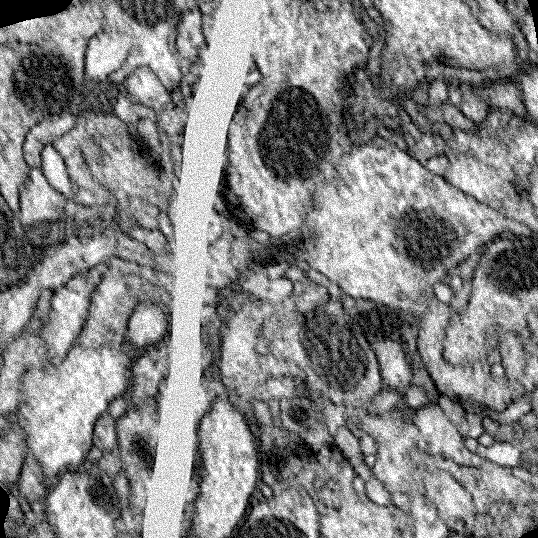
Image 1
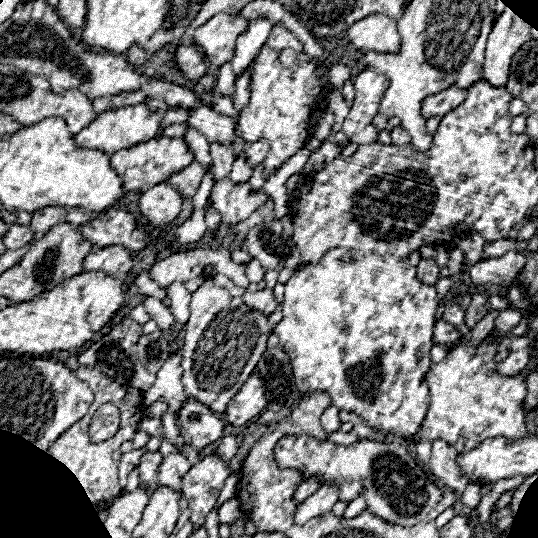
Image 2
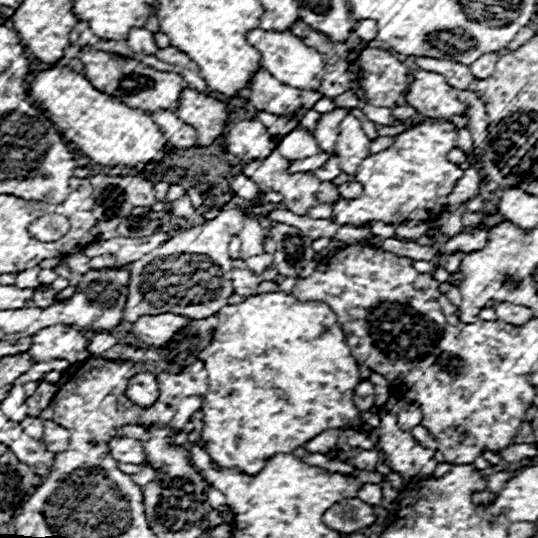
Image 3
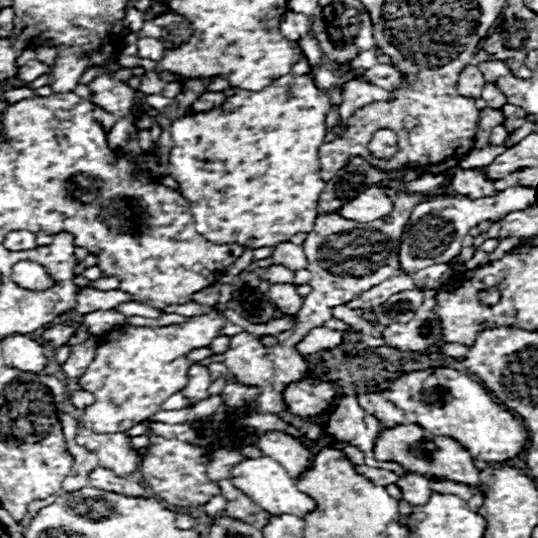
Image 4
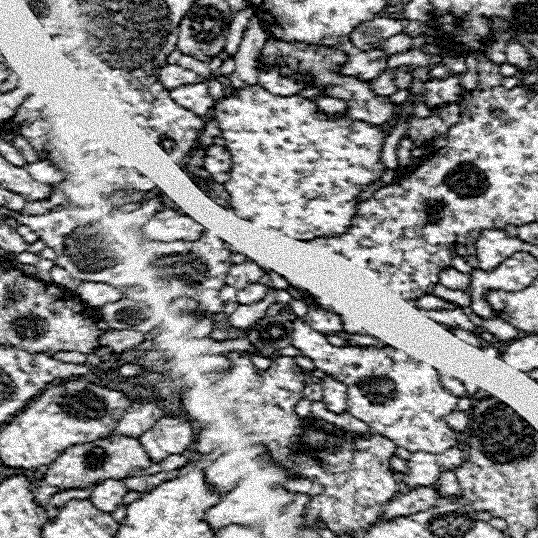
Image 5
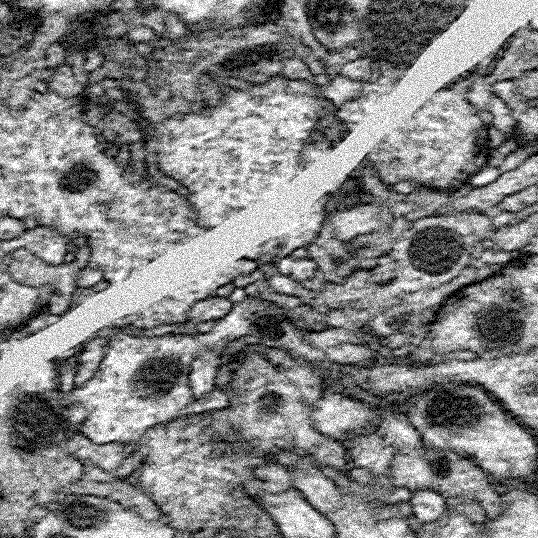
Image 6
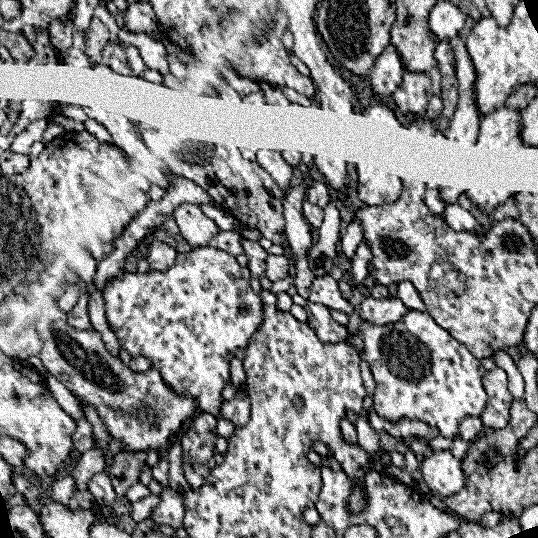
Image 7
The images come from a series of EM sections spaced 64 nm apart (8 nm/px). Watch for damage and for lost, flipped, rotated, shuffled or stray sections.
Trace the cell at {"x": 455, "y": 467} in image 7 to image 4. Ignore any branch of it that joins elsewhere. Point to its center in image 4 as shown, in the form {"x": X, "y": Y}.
{"x": 20, "y": 351}

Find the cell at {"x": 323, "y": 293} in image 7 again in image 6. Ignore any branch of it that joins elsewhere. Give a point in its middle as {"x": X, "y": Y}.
{"x": 143, "y": 383}

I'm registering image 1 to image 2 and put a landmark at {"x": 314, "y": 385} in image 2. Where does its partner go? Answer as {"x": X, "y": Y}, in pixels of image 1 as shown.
{"x": 407, "y": 290}

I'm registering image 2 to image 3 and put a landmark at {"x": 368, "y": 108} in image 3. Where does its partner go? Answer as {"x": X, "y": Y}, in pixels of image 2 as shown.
{"x": 198, "y": 94}

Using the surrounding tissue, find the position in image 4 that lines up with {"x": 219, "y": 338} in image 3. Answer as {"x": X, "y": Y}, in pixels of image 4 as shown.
{"x": 314, "y": 197}

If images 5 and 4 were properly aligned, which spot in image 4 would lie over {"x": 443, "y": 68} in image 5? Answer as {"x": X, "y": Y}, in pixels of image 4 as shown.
{"x": 108, "y": 75}

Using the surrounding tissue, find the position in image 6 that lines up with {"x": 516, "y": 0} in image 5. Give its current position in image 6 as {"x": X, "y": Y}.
{"x": 34, "y": 4}

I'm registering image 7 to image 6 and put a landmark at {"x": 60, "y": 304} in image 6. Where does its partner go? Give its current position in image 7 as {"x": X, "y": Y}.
{"x": 379, "y": 457}

